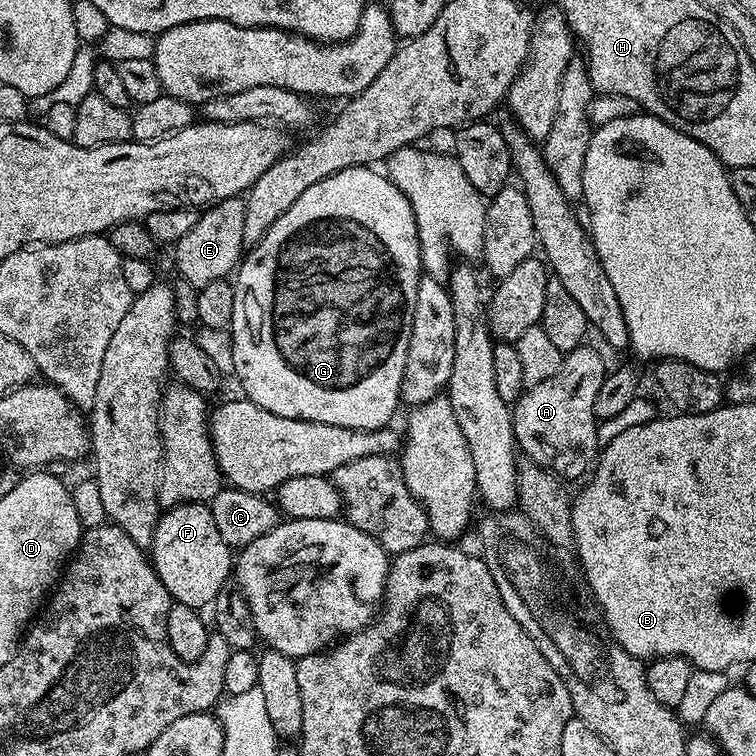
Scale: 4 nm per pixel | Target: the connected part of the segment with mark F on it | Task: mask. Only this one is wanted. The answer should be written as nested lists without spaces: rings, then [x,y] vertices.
[[[180,504],[177,508],[161,511],[150,559],[173,601],[197,610],[203,609],[203,604],[204,607],[211,605],[234,572],[233,549],[222,542],[222,534],[218,534],[218,526],[214,526],[214,514],[208,504]]]

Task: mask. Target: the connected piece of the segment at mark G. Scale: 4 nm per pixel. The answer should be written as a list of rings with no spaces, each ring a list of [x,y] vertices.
[[[372,166],[363,168],[347,168],[333,176],[320,180],[243,257],[238,271],[234,276],[234,314],[230,331],[232,349],[234,350],[234,376],[240,379],[244,387],[243,395],[253,400],[258,406],[278,414],[282,418],[322,422],[330,426],[357,428],[358,430],[374,430],[386,428],[393,423],[392,415],[396,407],[401,407],[400,383],[406,366],[406,354],[410,342],[410,330],[414,318],[414,306],[418,298],[418,282],[422,275],[420,262],[420,239],[418,226],[412,204],[402,190],[389,180],[383,171]]]

